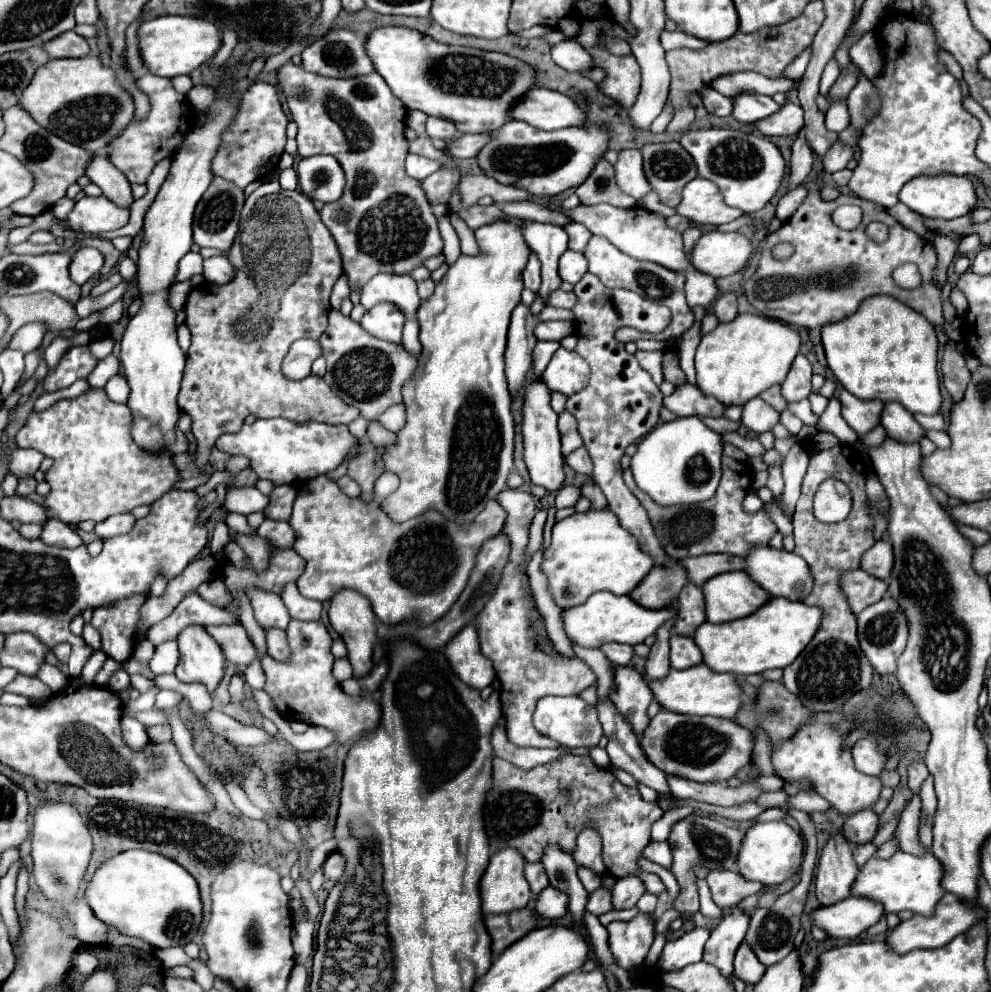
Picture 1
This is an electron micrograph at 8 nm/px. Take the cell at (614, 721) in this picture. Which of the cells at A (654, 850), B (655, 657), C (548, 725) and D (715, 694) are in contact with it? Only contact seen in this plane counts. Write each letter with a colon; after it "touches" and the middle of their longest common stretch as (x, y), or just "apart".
A: apart
B: apart
C: touches (598, 719)
D: apart

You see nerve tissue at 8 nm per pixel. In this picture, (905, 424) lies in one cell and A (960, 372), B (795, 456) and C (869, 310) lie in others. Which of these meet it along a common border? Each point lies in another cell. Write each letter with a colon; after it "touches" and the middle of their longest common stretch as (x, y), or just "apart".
A: apart
B: apart
C: touches (901, 405)

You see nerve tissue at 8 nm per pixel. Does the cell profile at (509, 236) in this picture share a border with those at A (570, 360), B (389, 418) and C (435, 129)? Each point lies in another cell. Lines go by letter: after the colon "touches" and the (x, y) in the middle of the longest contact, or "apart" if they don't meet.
A: apart
B: touches (405, 415)
C: apart

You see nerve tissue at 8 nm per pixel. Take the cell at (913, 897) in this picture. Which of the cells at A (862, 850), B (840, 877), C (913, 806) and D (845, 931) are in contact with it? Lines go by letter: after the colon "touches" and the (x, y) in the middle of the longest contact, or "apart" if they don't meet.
A: touches (865, 863)
B: touches (854, 880)
C: touches (912, 853)
D: touches (871, 899)

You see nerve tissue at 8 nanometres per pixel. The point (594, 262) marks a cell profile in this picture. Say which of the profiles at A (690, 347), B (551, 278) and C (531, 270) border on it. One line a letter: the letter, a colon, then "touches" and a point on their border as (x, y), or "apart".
A: touches (691, 325)
B: apart
C: apart

